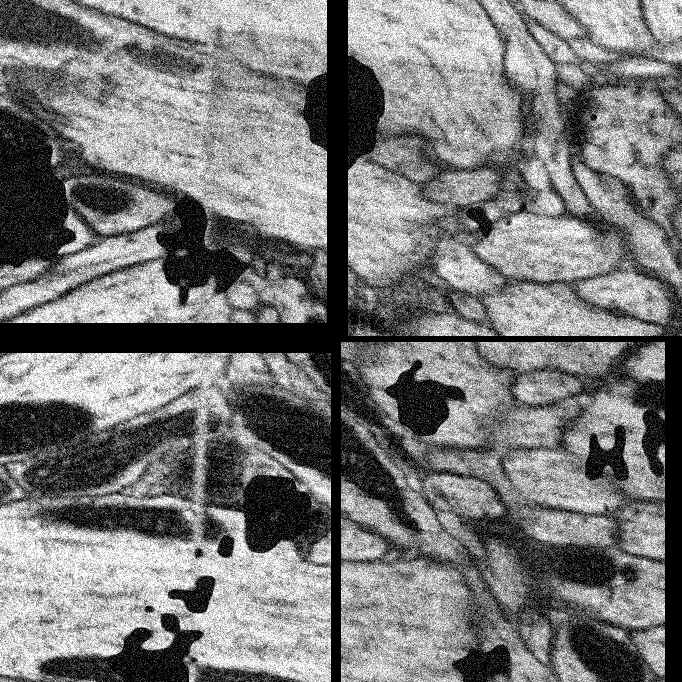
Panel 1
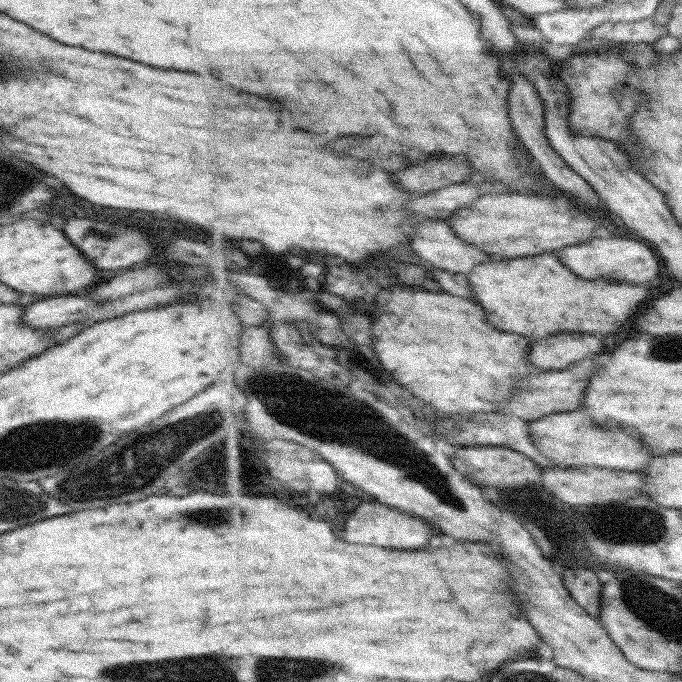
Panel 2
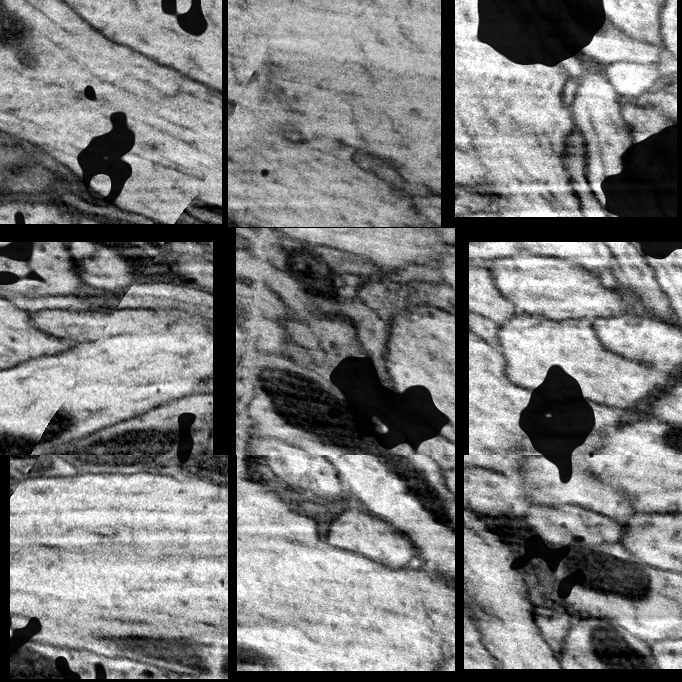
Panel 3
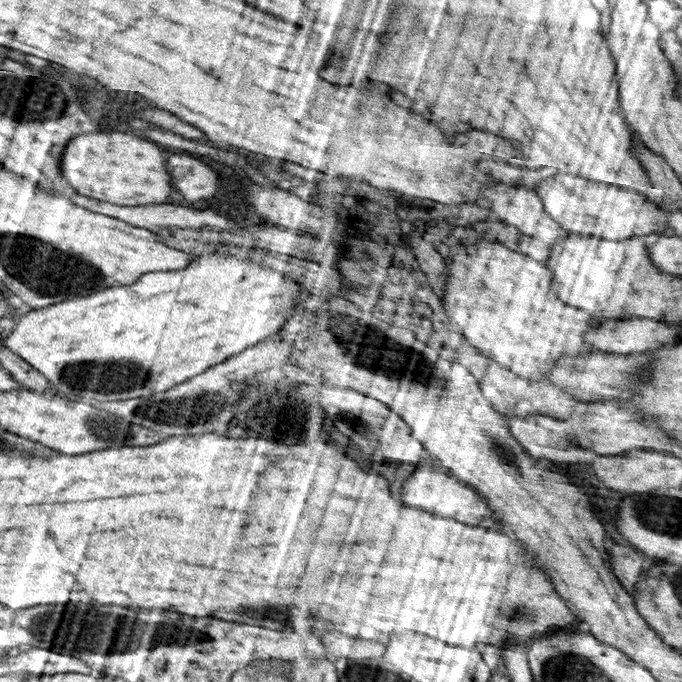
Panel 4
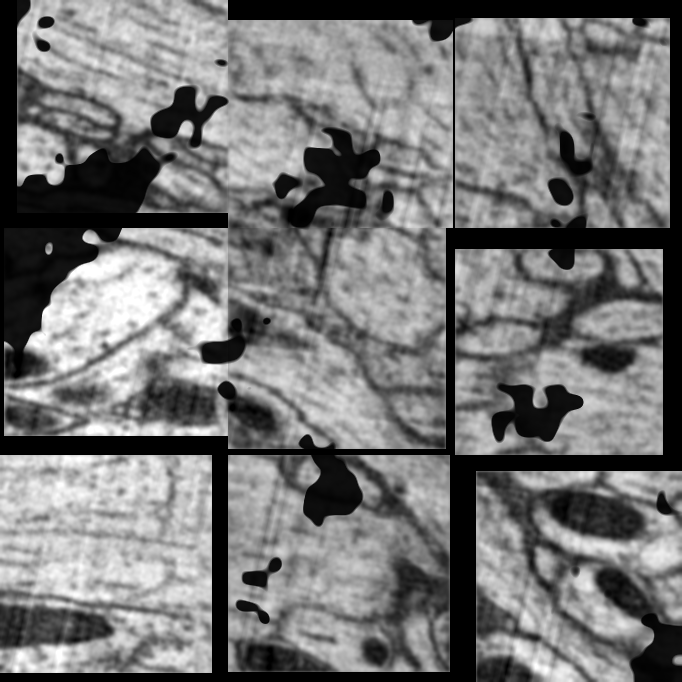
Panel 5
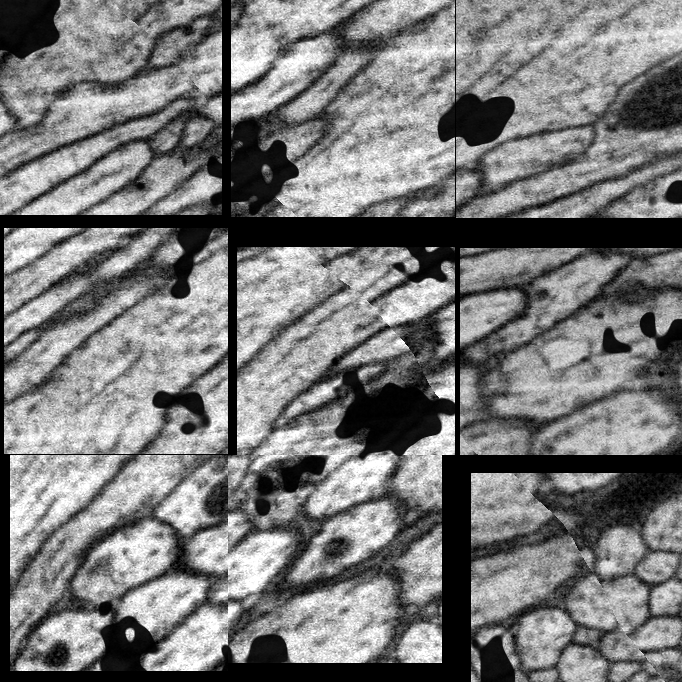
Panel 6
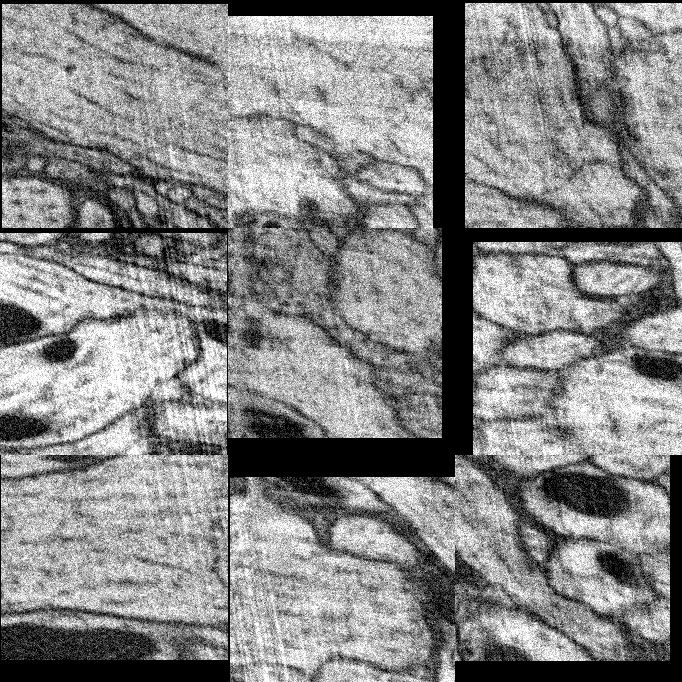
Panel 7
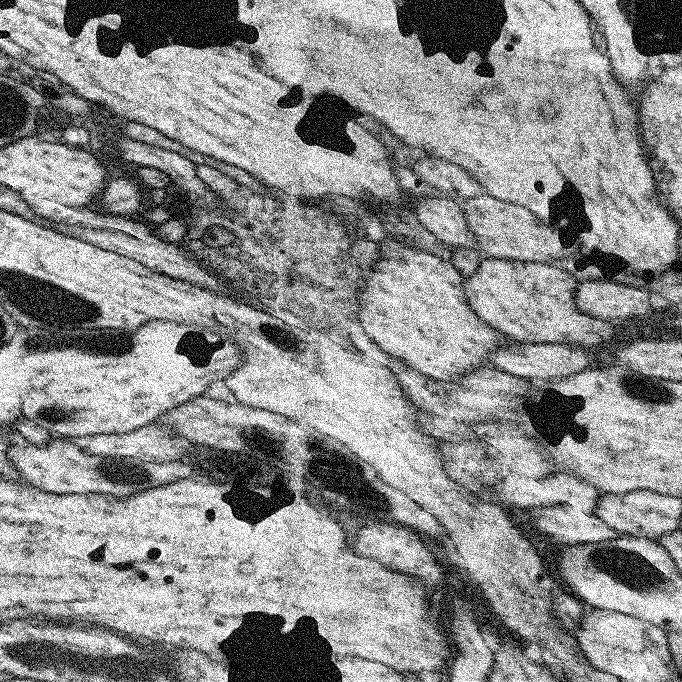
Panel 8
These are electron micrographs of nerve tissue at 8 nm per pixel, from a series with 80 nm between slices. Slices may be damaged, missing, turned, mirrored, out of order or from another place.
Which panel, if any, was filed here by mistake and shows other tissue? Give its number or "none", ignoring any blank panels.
6

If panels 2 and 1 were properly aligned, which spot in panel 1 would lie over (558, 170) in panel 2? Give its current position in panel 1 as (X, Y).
(572, 199)

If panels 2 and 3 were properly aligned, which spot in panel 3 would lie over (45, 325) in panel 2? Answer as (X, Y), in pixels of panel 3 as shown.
(37, 332)

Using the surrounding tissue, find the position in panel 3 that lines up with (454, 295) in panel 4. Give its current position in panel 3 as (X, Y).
(383, 350)

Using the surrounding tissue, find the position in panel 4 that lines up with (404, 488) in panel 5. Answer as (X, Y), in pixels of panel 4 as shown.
(501, 510)

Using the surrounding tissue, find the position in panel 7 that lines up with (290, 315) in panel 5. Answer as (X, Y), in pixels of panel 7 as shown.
(316, 331)

